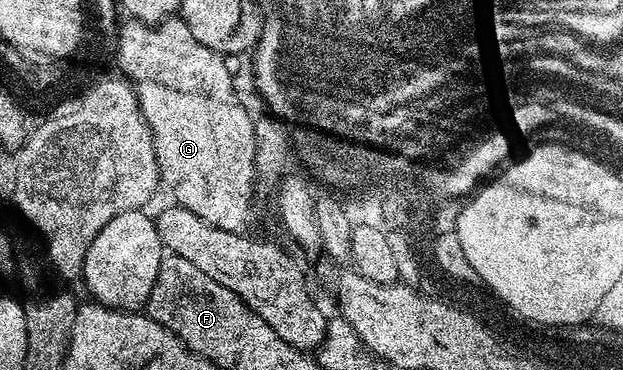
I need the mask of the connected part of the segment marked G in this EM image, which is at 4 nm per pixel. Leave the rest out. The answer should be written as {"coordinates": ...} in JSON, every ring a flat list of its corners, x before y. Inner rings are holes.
{"coordinates":[[125,19,120,22,118,31,120,42,120,54,116,57,116,68,120,70,126,81,132,85,137,93,137,102,141,108,145,122,149,124,149,130,153,132,153,142,155,143,155,155,159,163,161,180,164,188,173,192,172,200,178,206,186,208,187,211,194,212,199,219,223,231,244,234,247,227,253,221,253,181,258,180,258,173,254,169,254,157,256,155,256,131,254,129,254,118,249,118,249,113,245,110,245,105,241,102,241,97,237,94,237,89,233,86,233,77,229,74,230,63,224,56,205,47,191,35,187,23,180,19,166,19,156,25,148,25,142,21]]}

